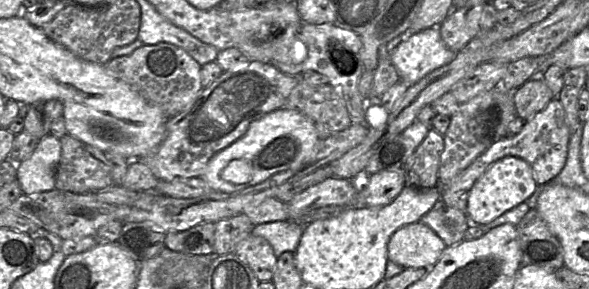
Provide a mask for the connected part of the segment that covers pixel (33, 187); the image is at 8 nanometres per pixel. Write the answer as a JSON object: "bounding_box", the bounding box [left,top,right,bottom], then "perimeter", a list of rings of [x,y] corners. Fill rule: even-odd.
{"bounding_box":[16,133,60,195],"perimeter":[[[50,133],[42,137],[31,155],[16,170],[22,193],[31,195],[55,189],[60,156],[60,140]]]}

